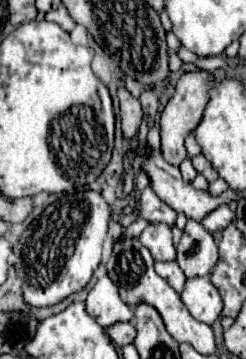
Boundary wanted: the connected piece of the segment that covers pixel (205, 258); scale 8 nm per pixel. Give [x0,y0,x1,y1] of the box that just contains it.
[178,222,218,276]

